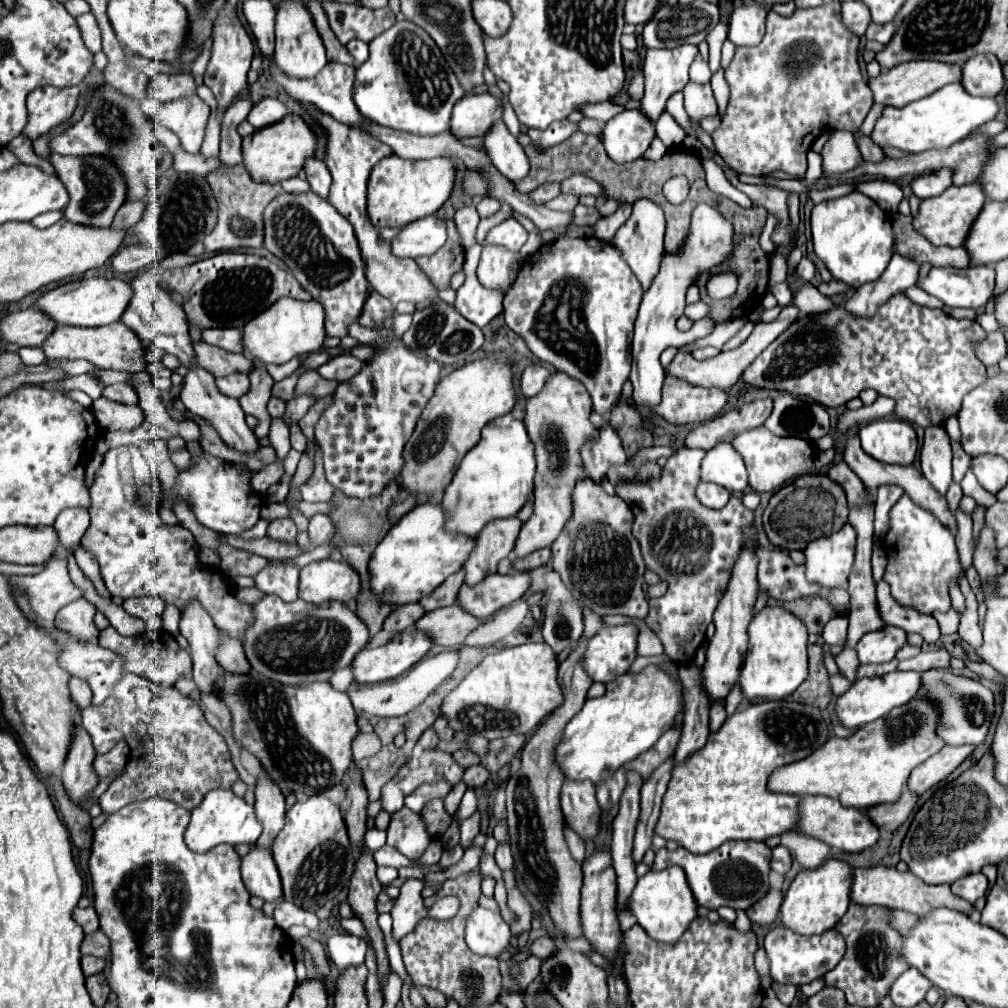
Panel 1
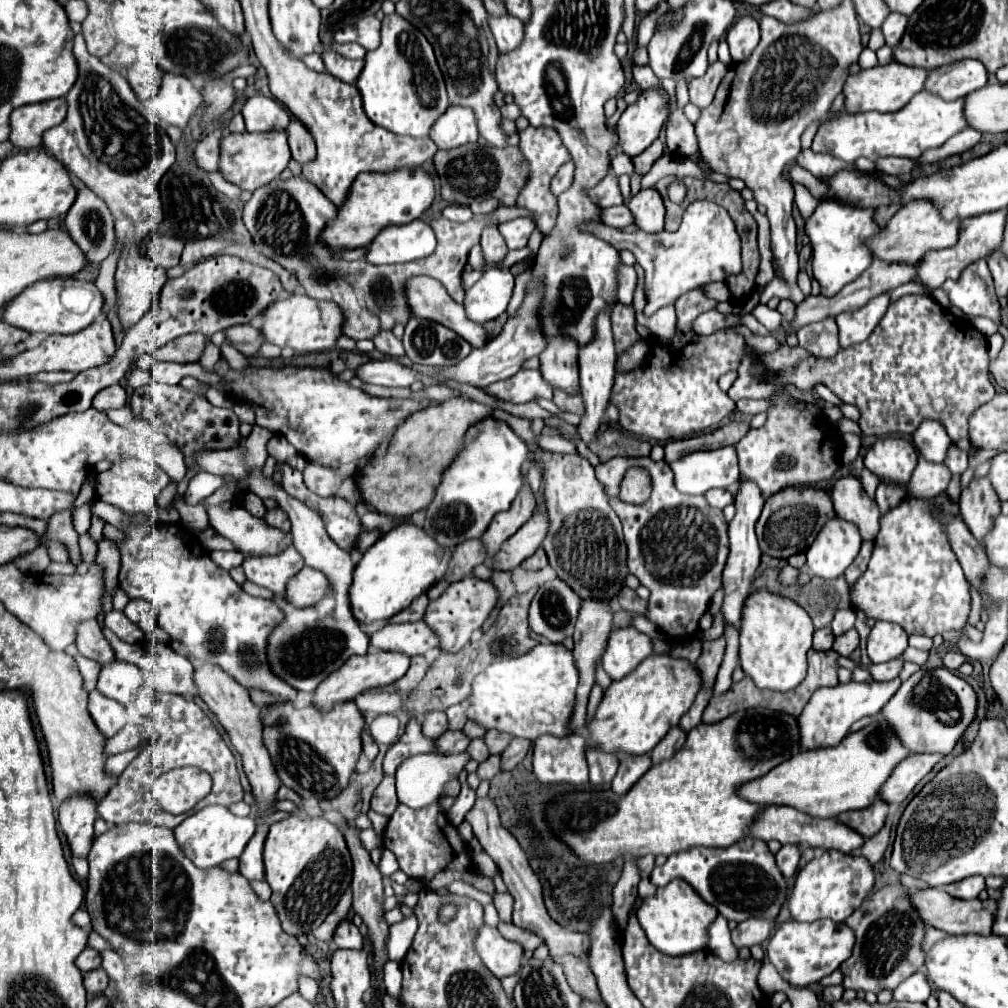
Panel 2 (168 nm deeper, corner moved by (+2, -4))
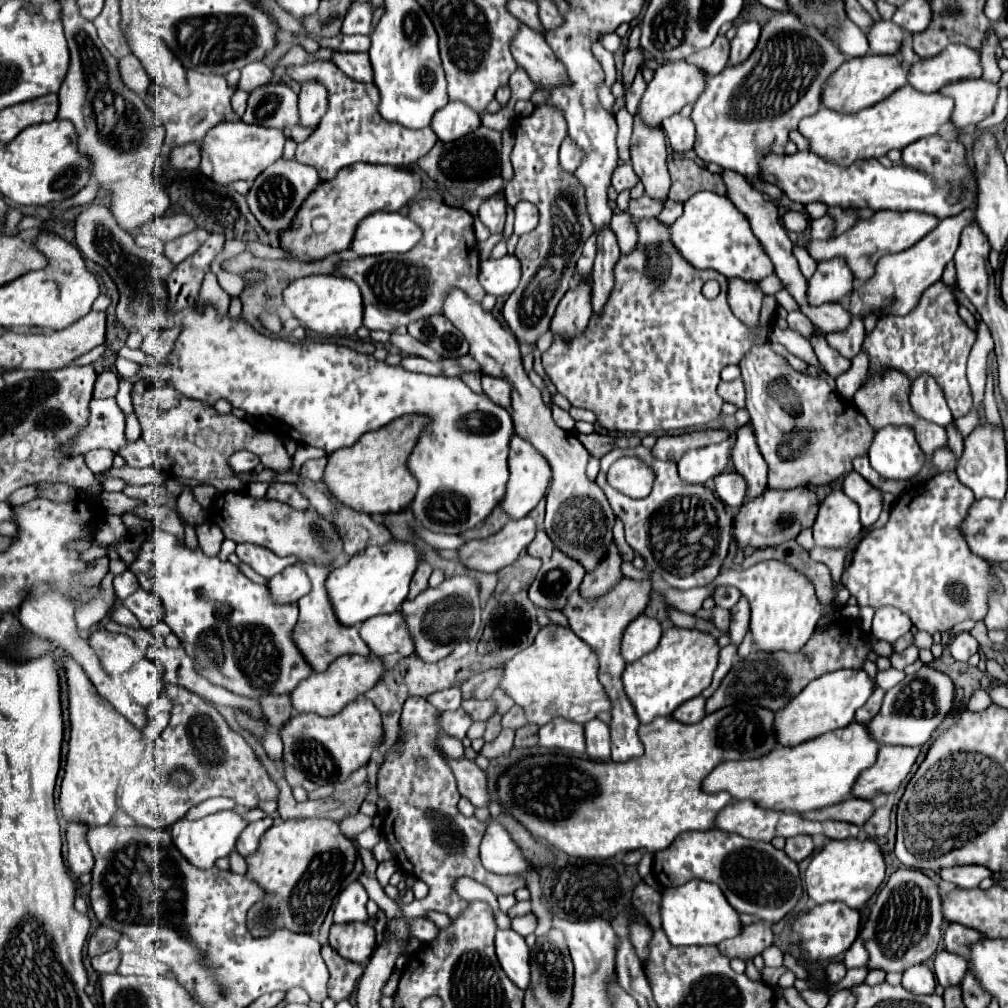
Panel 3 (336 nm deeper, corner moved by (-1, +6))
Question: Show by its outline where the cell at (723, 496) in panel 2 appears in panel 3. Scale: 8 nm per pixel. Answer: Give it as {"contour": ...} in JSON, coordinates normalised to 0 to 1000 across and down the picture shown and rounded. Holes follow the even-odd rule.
{"contour":[[[717,468],[715,472],[709,474],[709,490],[725,504],[735,504],[739,496],[739,476],[731,468],[721,470]]]}

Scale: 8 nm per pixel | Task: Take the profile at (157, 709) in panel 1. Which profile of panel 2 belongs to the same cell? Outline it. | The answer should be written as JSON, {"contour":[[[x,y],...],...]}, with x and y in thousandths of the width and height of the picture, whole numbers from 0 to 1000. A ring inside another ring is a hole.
{"contour":[[[155,688],[153,692],[153,710],[149,706],[147,720],[139,718],[143,722],[141,730],[149,732],[155,726],[155,738],[145,740],[137,752],[131,754],[131,758],[119,768],[117,778],[97,796],[97,810],[103,812],[107,817],[125,817],[125,815],[149,815],[153,819],[169,821],[173,823],[185,810],[188,808],[179,808],[171,810],[163,806],[157,796],[149,790],[149,778],[163,766],[169,766],[177,760],[194,760],[202,766],[208,768],[210,772],[210,786],[198,794],[192,802],[190,808],[200,804],[202,800],[208,798],[218,798],[218,800],[228,800],[232,796],[238,796],[242,792],[242,784],[238,778],[238,770],[234,764],[234,752],[220,734],[218,726],[212,722],[210,714],[200,706],[200,702],[183,690],[177,688]]]}

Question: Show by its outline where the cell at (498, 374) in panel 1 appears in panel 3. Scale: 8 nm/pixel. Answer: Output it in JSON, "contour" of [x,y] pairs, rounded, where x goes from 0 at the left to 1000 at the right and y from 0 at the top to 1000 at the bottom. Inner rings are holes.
{"contour":[[[406,411],[392,415],[386,423],[366,429],[354,437],[354,440],[334,446],[326,452],[322,464],[322,482],[328,492],[344,500],[346,504],[360,506],[364,510],[386,510],[402,506],[414,488],[414,476],[404,464],[404,454],[408,452],[418,429],[428,421],[426,413]]]}

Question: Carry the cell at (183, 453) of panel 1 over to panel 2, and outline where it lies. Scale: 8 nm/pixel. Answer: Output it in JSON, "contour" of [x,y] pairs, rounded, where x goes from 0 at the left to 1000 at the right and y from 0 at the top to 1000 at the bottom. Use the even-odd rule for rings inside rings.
{"contour":[[[198,466],[187,480],[185,488],[183,488],[183,498],[185,500],[196,500],[200,494],[208,492],[210,488],[214,488],[216,484],[224,482],[224,476],[220,472],[212,472],[208,468],[202,468]]]}

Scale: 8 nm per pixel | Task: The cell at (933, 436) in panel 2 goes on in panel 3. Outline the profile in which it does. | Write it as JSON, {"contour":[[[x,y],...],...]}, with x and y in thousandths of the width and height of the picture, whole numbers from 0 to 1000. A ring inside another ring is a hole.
{"contour":[[[916,373],[914,377],[908,377],[902,395],[906,409],[916,417],[932,423],[941,423],[945,419],[936,389],[934,385],[930,385],[930,379],[924,373]]]}

